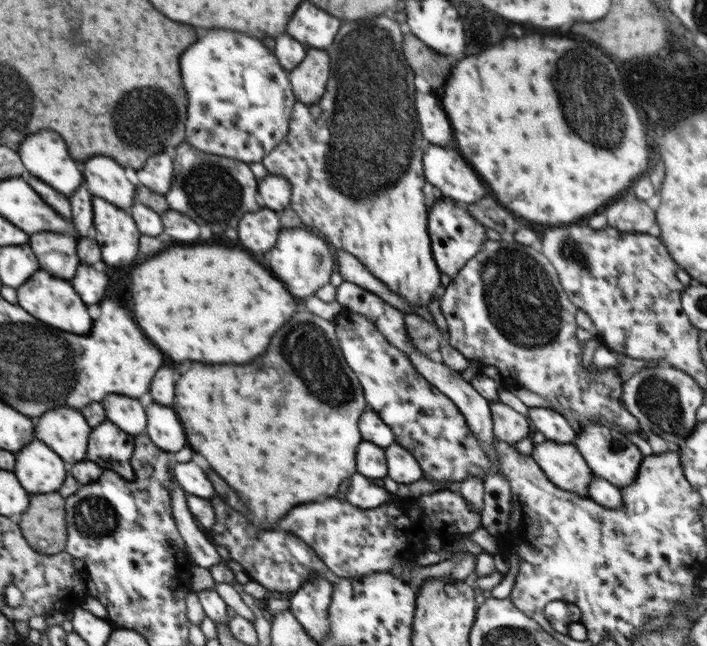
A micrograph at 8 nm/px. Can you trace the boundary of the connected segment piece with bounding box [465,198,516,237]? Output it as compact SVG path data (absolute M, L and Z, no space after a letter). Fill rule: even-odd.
M482 198L474 203L465 205L468 212L486 226L486 229L491 228L496 230L498 234L514 234L516 232L516 220L508 210L500 210L500 206L496 204L496 200L492 198Z

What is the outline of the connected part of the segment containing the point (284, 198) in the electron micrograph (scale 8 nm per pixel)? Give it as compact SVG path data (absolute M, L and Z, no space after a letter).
M268 175L258 181L259 199L262 206L279 213L290 204L292 186L284 176Z

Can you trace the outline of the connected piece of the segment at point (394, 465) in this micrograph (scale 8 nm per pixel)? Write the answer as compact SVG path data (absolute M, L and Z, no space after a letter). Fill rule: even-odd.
M394 442L384 448L387 475L397 483L410 484L423 478L423 470L409 450Z

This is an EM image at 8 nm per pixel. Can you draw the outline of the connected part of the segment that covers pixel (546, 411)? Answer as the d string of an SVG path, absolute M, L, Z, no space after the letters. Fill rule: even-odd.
M548 407L529 408L529 422L533 431L540 431L545 438L559 443L571 443L577 432L564 415Z

